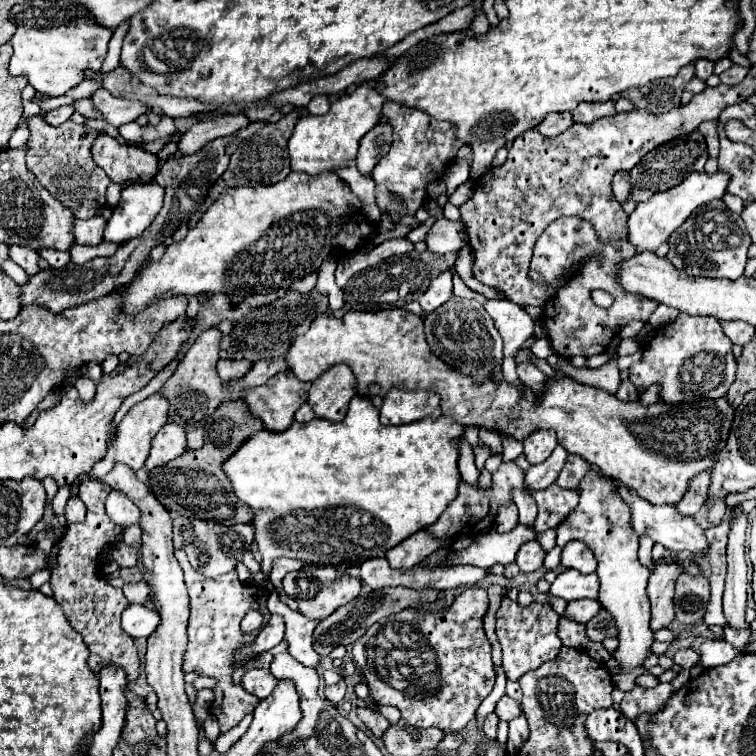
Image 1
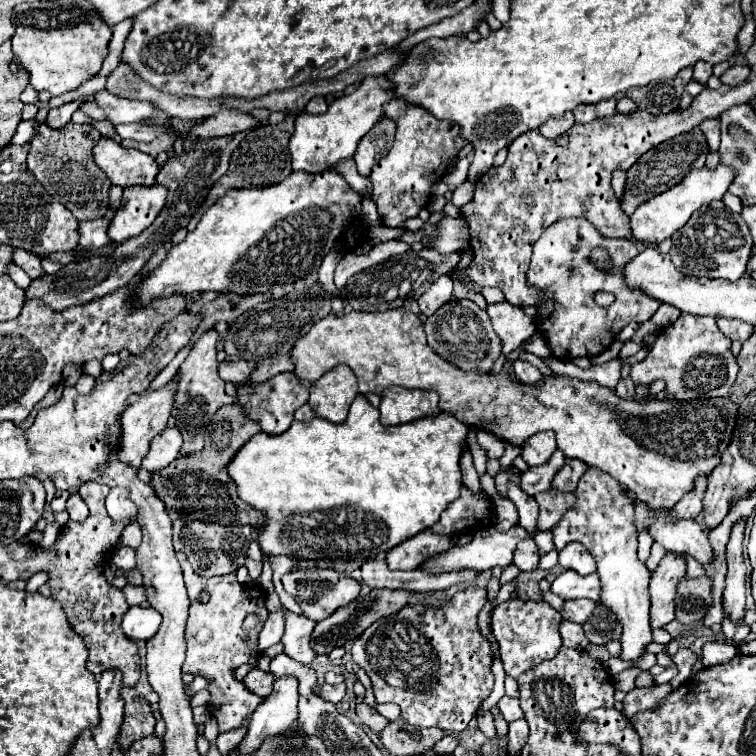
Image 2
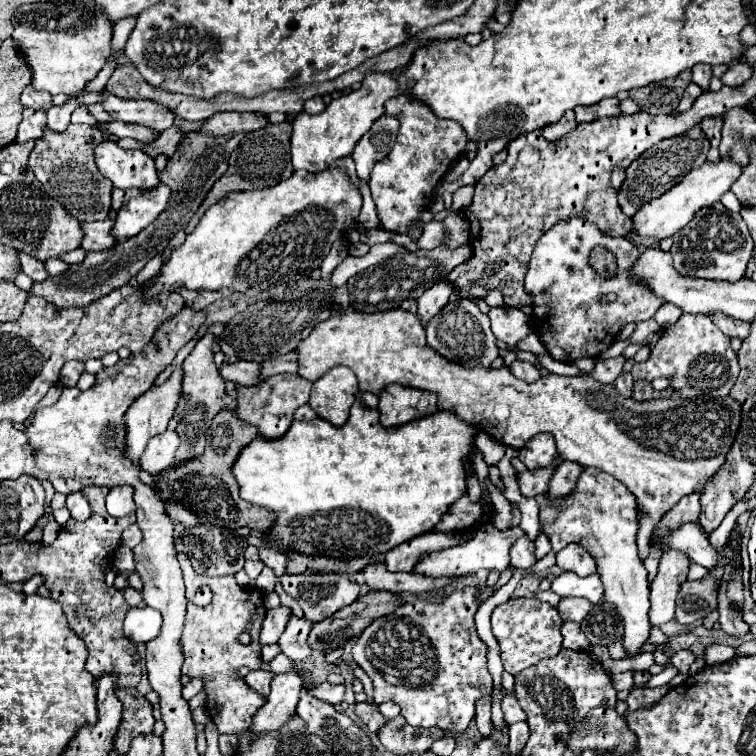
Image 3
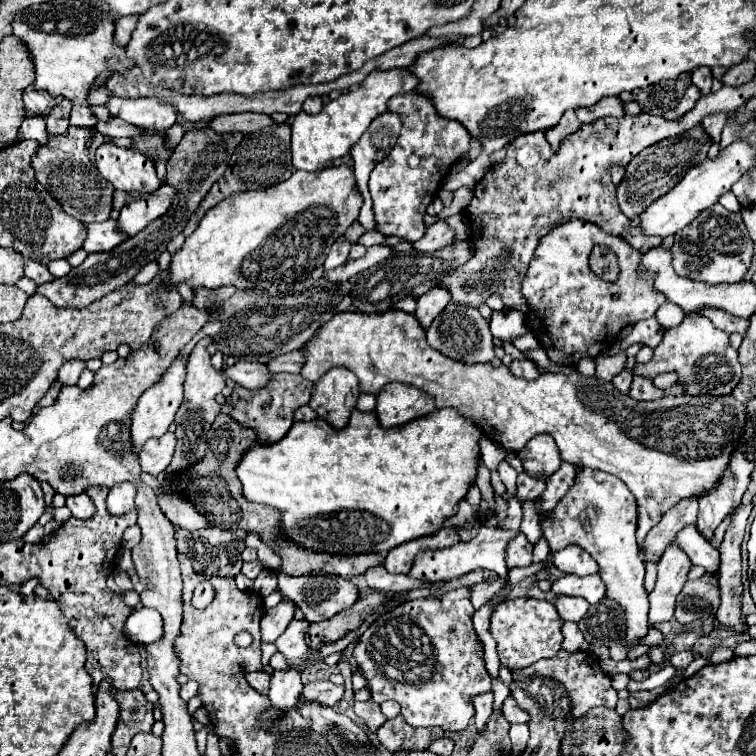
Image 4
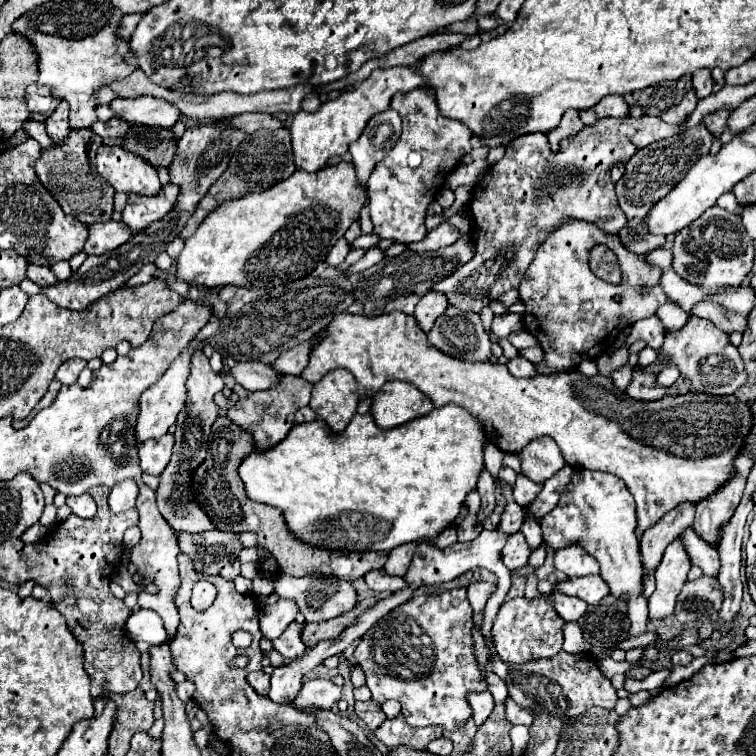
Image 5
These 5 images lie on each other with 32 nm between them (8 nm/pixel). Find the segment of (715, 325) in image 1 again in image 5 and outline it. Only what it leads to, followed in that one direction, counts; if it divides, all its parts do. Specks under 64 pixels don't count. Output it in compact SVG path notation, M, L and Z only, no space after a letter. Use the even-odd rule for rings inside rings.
M690 316L688 322L680 330L670 330L666 332L664 344L658 350L658 358L644 366L642 370L648 374L660 374L664 368L676 366L680 374L690 382L690 392L708 392L714 396L724 396L724 394L734 394L740 384L744 384L744 366L740 360L738 350L730 344L728 334L720 332L710 320ZM662 354L668 356L668 360L662 360Z

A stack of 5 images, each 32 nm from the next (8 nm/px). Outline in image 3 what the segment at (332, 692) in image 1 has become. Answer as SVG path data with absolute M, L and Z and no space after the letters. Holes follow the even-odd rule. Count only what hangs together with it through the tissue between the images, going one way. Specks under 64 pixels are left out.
M324 682L324 684L320 684L320 686L314 688L314 696L320 698L320 700L324 700L324 702L338 704L338 702L344 698L344 684L334 686L334 684Z

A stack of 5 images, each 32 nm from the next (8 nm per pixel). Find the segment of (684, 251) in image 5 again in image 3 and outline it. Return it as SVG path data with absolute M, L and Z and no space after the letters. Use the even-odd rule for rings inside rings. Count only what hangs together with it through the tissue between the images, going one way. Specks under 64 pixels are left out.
M722 202L696 212L696 216L680 232L676 232L672 240L674 244L670 248L670 254L674 258L674 268L682 276L692 278L736 282L746 274L746 266L754 254L754 242L746 222L740 214L728 212Z

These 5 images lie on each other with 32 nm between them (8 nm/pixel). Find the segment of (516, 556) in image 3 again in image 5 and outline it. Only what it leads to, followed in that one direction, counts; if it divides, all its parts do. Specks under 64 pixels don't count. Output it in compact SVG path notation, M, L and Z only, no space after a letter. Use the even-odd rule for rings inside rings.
M520 532L512 534L508 538L508 544L504 546L504 564L514 570L514 568L522 568L528 566L528 558L530 558L532 550L528 546L528 542L524 540L524 536Z

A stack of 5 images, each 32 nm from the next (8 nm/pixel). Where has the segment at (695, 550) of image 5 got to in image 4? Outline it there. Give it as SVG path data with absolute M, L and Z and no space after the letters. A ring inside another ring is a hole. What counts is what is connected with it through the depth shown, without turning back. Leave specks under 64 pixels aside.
M690 524L684 526L672 540L674 546L684 550L692 564L702 566L706 572L716 572L720 566L720 552L710 546L710 542L700 534L700 530Z

